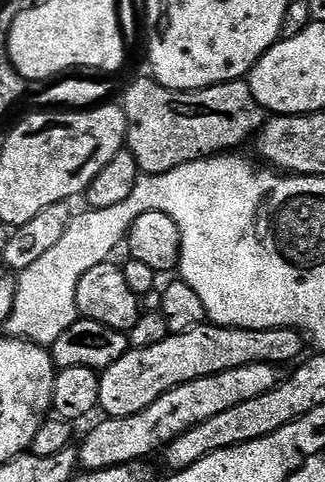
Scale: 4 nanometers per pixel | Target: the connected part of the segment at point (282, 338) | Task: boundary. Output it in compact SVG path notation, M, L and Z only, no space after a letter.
M204 324L184 334L170 333L165 340L161 340L161 344L153 344L153 348L128 349L127 354L121 356L121 360L117 360L117 364L113 364L100 373L99 410L109 418L133 416L137 412L149 408L149 404L153 404L153 400L165 396L165 392L169 392L175 386L192 382L201 376L213 376L217 372L229 372L229 368L241 368L245 364L253 364L254 362L270 362L273 366L283 368L286 367L286 362L295 364L304 357L303 342L305 343L304 335L293 328L242 330L232 326Z

